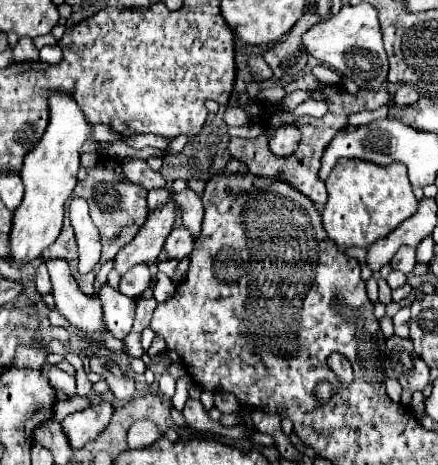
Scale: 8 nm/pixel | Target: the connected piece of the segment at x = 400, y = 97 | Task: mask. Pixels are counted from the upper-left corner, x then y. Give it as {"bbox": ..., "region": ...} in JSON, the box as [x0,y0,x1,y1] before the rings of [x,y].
{"bbox":[393,85,419,107],"region":[[[401,85],[393,95],[393,105],[395,107],[407,107],[407,105],[415,103],[417,99],[419,99],[419,95],[411,85]]]}

